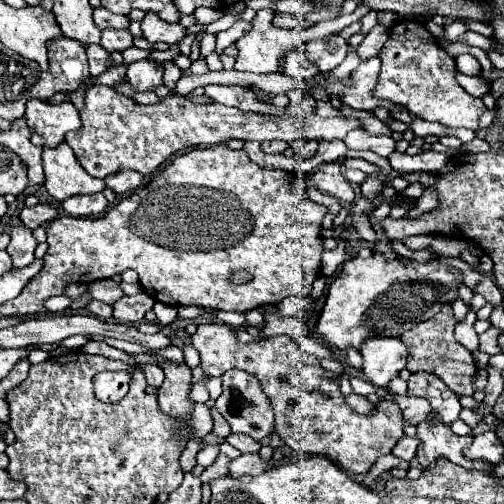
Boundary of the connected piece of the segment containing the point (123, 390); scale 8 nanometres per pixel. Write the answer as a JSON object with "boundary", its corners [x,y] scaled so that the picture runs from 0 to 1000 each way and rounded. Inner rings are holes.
{"boundary":[[[200,738],[187,752],[187,778],[204,798],[236,798],[256,774],[260,746],[252,738]]]}

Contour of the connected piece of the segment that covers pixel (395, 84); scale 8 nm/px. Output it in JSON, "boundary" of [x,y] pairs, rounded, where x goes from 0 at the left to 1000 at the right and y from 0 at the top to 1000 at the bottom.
{"boundary":[[[796,36],[776,52],[772,79],[756,107],[756,147],[744,171],[744,194],[804,210],[819,230],[883,250],[919,250],[946,258],[950,234],[966,222],[950,194],[931,190],[903,159],[903,119],[875,95],[871,79],[855,71],[843,48]]]}

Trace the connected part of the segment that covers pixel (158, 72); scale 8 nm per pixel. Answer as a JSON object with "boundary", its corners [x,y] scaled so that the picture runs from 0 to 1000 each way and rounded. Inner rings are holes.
{"boundary":[[[308,119],[264,123],[252,135],[252,155],[256,167],[276,183],[304,179],[323,167],[323,123],[308,123]]]}

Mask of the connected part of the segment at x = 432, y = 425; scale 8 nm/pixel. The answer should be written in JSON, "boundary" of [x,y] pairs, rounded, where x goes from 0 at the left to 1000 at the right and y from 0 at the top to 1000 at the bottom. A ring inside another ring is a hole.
{"boundary":[[[847,829],[827,841],[827,869],[835,873],[827,909],[831,917],[851,929],[871,905],[883,905],[887,913],[911,921],[911,925],[935,925],[935,929],[970,929],[970,917],[954,913],[927,913],[919,905],[919,893],[935,885],[938,865],[907,865],[895,857],[891,845],[879,845],[879,837],[863,837],[863,829]]]}

